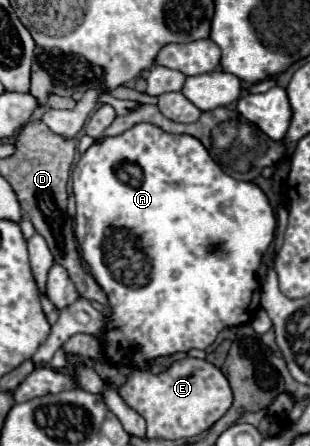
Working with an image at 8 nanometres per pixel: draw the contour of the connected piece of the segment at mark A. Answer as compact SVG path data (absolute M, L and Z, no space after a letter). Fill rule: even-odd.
M138 123L138 125L126 129L124 133L116 135L116 137L106 137L100 145L96 143L86 153L82 153L80 161L76 163L76 167L72 171L72 191L74 191L74 197L76 197L76 238L80 246L82 259L88 263L92 277L106 291L106 295L110 299L112 319L108 321L108 327L100 335L104 339L104 351L106 351L106 359L108 361L112 361L112 363L130 363L134 367L148 369L146 361L156 359L158 355L172 355L176 351L188 351L188 349L206 349L206 347L210 347L216 341L216 335L222 329L238 327L254 319L260 309L261 296L261 284L257 277L257 271L262 262L262 257L268 249L268 245L274 239L276 228L275 212L272 211L272 205L270 205L266 193L258 185L246 183L246 181L238 181L238 179L232 179L230 175L226 175L214 163L214 159L206 153L206 147L196 137L192 137L192 135L172 135L172 133L162 131L158 125ZM112 227L124 227L130 233L134 233L140 239L142 251L146 253L150 265L144 265L144 253L136 245L130 247L128 243L132 243L132 241L126 235L114 235L114 237L104 239L102 235L106 235ZM90 231L92 233L94 231L102 231L102 233L100 235L94 233L86 241L86 235Z

